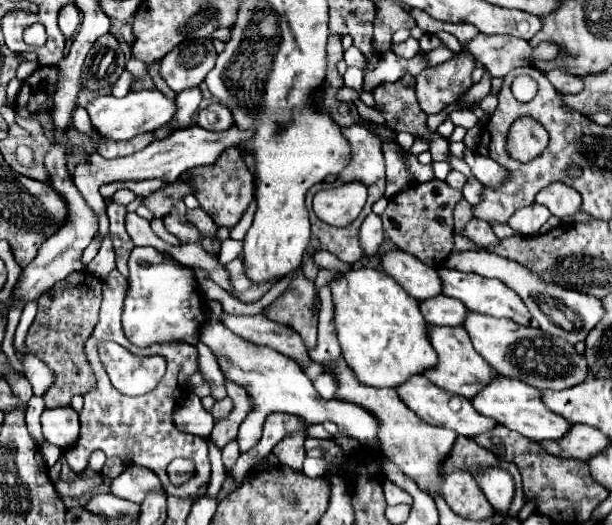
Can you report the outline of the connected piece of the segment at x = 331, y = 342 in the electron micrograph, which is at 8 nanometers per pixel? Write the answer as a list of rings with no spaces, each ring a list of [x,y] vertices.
[[[323,286],[319,288],[319,300],[321,300],[321,310],[319,310],[319,338],[317,346],[309,350],[309,358],[317,362],[327,362],[327,360],[337,360],[341,356],[341,348],[335,336],[335,326],[333,326],[333,316],[335,316],[335,306],[331,298],[331,288]]]

